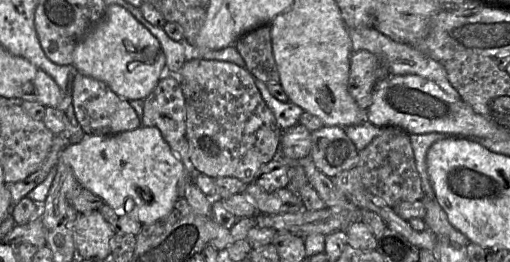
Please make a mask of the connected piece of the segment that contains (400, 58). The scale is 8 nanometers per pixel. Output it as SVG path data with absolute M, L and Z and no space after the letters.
M348 28L352 44L352 51L369 51L388 65L391 75L418 75L436 83L444 92L455 99L461 99L458 91L451 85L447 78L443 63L440 63L423 52L417 50L414 46L396 42L383 35L375 28Z

